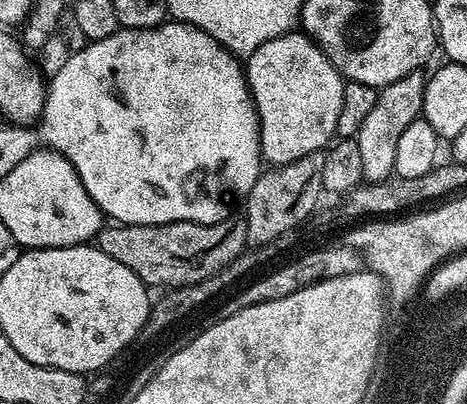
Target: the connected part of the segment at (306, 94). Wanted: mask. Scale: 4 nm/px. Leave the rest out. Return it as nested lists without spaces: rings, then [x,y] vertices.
[[[290,31],[260,45],[246,61],[243,72],[261,131],[262,158],[274,167],[324,150],[337,133],[346,82],[323,50],[304,32]]]

